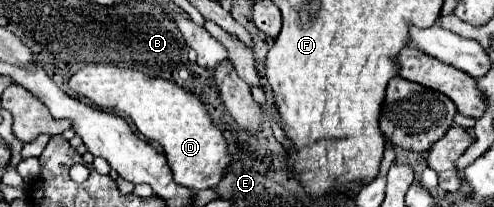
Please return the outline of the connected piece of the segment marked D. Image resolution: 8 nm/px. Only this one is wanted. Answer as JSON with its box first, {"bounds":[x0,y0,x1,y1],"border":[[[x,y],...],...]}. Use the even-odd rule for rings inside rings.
{"bounds":[69,63,231,189],"border":[[[109,63],[85,65],[71,75],[69,87],[87,97],[97,109],[129,117],[147,141],[161,143],[175,183],[195,189],[209,189],[221,181],[223,171],[231,161],[227,143],[195,93],[179,87],[177,83],[143,75],[137,69]]]}

